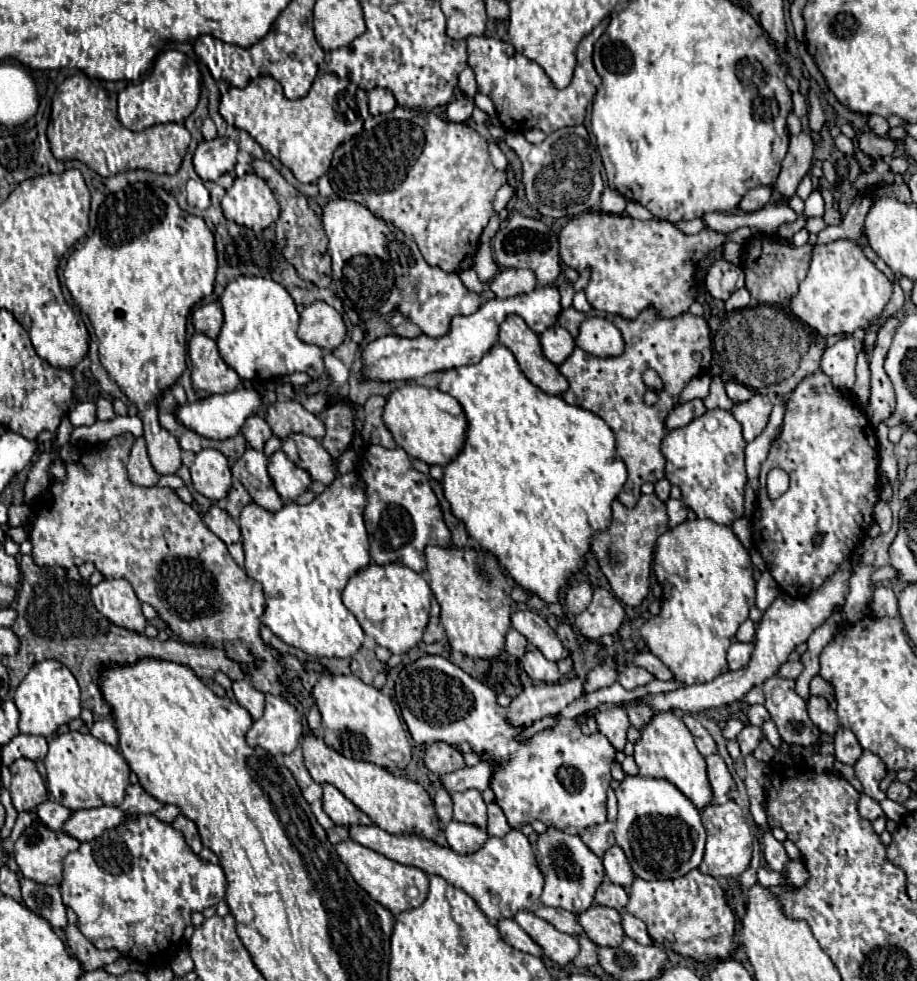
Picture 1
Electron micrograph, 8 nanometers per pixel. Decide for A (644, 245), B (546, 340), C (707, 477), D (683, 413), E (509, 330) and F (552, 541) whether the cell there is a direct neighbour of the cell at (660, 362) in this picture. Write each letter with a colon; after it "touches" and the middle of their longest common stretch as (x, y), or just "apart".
A: touches (639, 314)
B: touches (566, 329)
C: touches (662, 455)
D: touches (667, 416)
E: touches (565, 378)
F: touches (613, 434)

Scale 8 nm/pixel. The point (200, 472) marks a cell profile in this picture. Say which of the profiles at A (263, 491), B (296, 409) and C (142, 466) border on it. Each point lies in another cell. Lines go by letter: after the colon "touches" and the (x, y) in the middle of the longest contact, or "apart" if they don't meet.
A: touches (231, 471)
B: apart
C: apart

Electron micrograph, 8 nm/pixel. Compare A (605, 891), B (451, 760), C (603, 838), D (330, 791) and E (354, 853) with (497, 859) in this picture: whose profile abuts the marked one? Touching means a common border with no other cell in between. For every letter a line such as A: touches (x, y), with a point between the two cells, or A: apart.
A: apart
B: apart
C: apart
D: touches (360, 824)
E: touches (387, 857)

